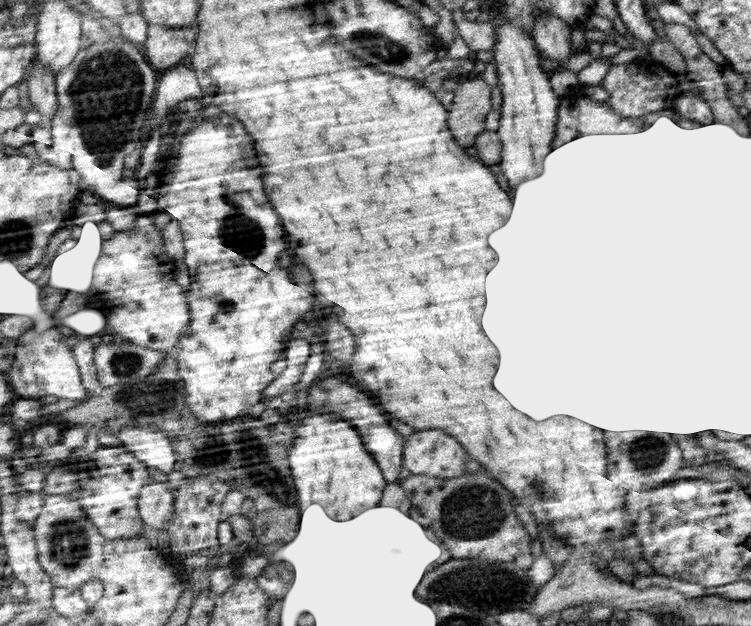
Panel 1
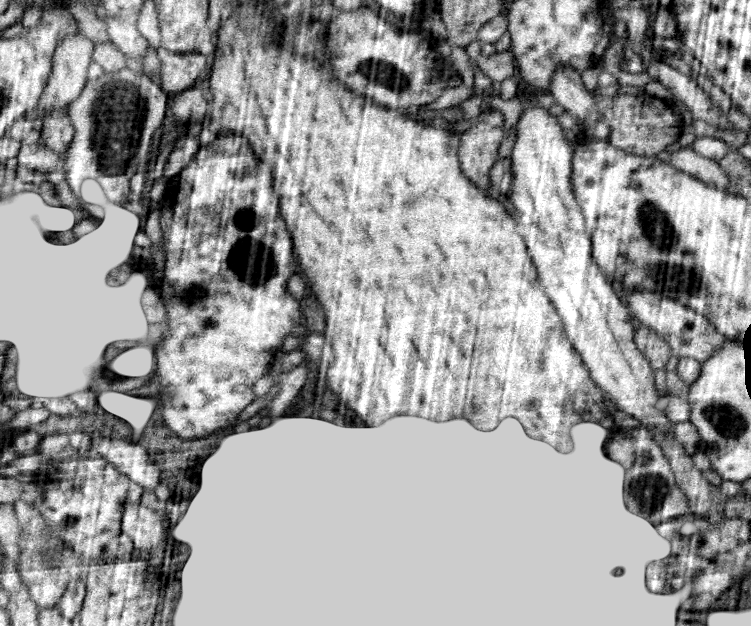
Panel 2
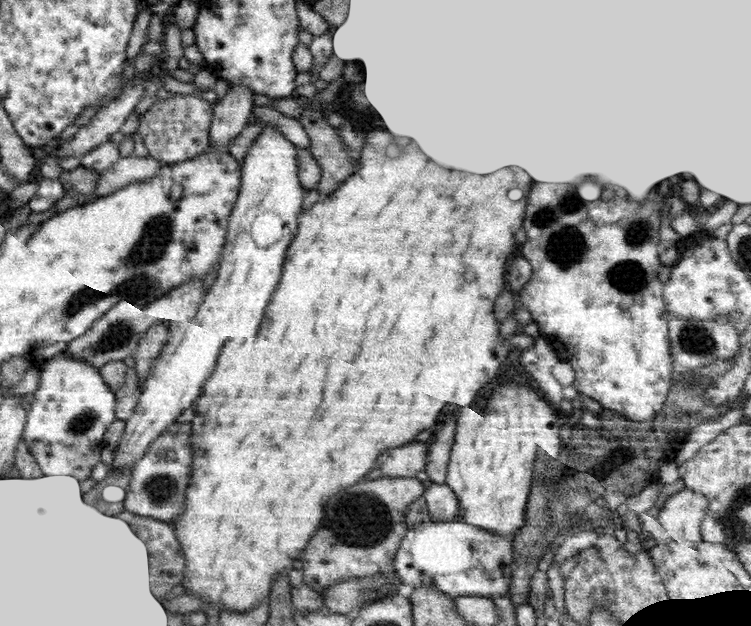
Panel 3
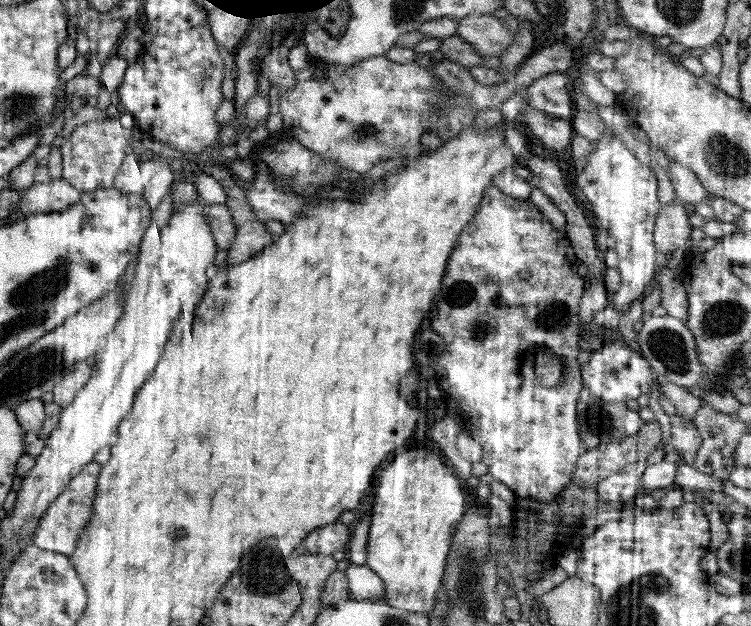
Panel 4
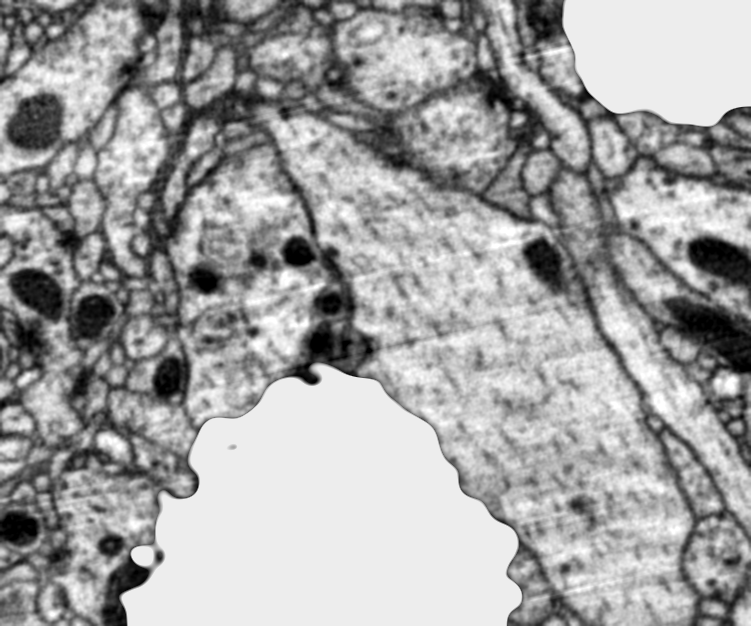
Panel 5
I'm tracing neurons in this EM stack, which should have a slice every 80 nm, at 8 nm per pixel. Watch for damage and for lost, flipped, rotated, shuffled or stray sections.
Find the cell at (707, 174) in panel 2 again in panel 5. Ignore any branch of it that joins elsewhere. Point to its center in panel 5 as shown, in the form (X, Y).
(692, 161)

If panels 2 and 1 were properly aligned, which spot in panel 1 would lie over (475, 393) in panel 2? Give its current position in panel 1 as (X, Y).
(471, 361)

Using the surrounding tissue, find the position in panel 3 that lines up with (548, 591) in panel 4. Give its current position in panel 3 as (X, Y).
(652, 508)

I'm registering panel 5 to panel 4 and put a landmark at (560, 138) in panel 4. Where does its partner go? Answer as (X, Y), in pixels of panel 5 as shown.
(190, 99)

